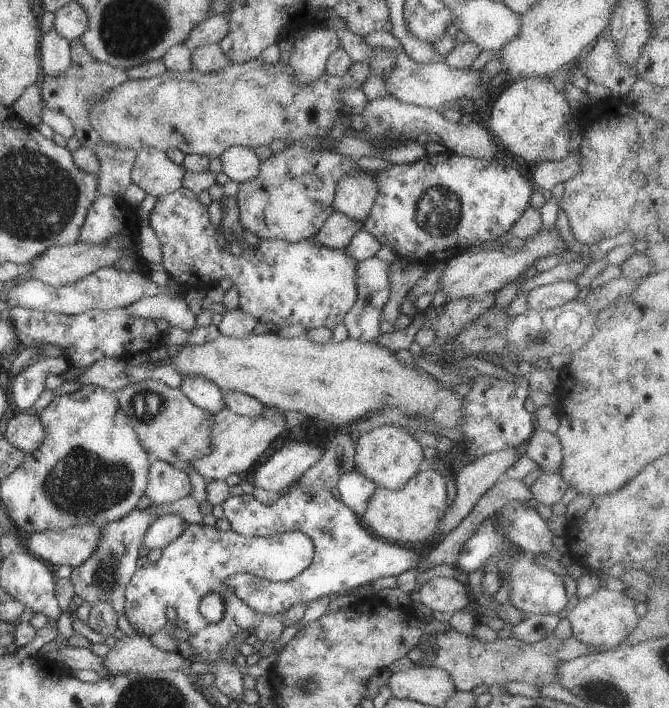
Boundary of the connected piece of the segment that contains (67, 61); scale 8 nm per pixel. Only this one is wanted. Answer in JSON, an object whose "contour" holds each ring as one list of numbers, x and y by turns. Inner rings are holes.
{"contour":[[52,28,41,37,40,59,43,76,64,74,72,66,70,41]]}

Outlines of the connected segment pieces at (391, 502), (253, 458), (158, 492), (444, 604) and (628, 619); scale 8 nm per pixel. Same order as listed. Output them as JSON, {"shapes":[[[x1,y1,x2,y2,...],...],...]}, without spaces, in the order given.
{"shapes":[[[422,468,406,484,404,488,393,491,387,488,376,487,362,516,362,522,377,538,391,543,416,544,428,542,438,532,438,522,446,516,450,504,446,502,447,479,431,468]],[[269,407,268,412,260,418,248,418,224,408,218,413,214,413,214,424,210,430,210,442,212,450,208,456,192,460,192,466,197,468,202,476,210,480,226,480,231,474,248,476,252,467,258,463,258,458,262,456,270,444,278,436,287,430,285,416,277,407]],[[150,457,148,484,144,494,155,504,168,504,192,494,192,484,187,472,164,460]],[[435,577,426,581,420,588,420,600,430,610,443,612,447,617,471,604,464,584,456,578,446,577]],[[600,587,588,598,579,600,569,611,567,618,571,622,573,637,588,646,610,649,620,645,626,637,638,626,641,619,636,613,635,602,622,591,613,591]]]}

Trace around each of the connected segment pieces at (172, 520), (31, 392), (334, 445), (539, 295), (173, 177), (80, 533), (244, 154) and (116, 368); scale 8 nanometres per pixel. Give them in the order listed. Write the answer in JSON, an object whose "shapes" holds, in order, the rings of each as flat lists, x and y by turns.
{"shapes":[[[166,514,154,520,154,524,148,528,147,536,144,536,146,548,166,548,177,536,180,536,184,529,188,528,186,522,180,514]],[[66,356,42,357,34,360,16,378,12,384,12,400,16,408,25,412,40,398,45,390,46,377,52,373,64,374,72,368]],[[338,432,325,448,324,456,297,480,297,485,308,492,332,490,340,476,355,469,355,445,349,432]],[[570,279,538,286,529,292,527,308,541,311,562,306,576,299,580,290,580,286]],[[146,147,137,151,132,183,158,197,182,188,185,174,182,164,170,160,167,152]],[[83,524,61,531,27,533,24,546,51,565,76,567,94,554,102,536,101,526]],[[234,145,224,150,219,158,224,174,232,181,243,183,258,176,261,160,254,149]],[[102,356,90,368,84,370,74,379,82,385,98,385,116,394,126,384,130,384,127,376,128,363,125,359,112,356]]]}

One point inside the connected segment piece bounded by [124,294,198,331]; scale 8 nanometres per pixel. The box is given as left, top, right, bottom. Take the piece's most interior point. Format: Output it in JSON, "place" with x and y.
{"place":[177,313]}

